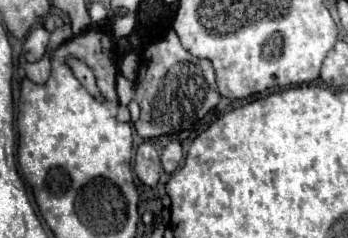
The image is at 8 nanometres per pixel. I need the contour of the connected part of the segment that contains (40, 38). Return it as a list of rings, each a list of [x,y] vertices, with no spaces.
[[[38,25],[38,27],[32,29],[30,35],[26,37],[26,43],[24,43],[24,49],[22,49],[24,57],[26,57],[28,61],[38,61],[38,59],[44,55],[48,41],[50,41],[50,33],[48,33],[42,25]]]

